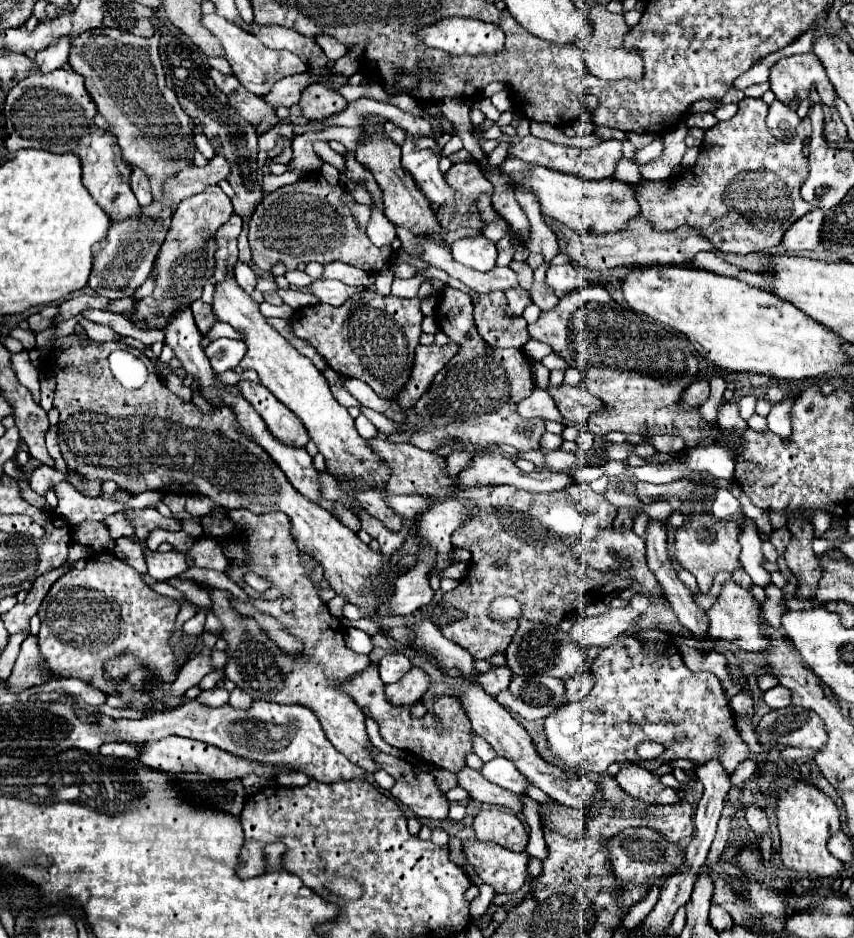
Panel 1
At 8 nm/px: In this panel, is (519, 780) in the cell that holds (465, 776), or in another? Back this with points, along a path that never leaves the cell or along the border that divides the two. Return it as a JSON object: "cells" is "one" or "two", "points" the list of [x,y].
{"cells":"two","points":[[478,771],[487,781],[499,785],[503,789],[508,789],[517,795]]}

